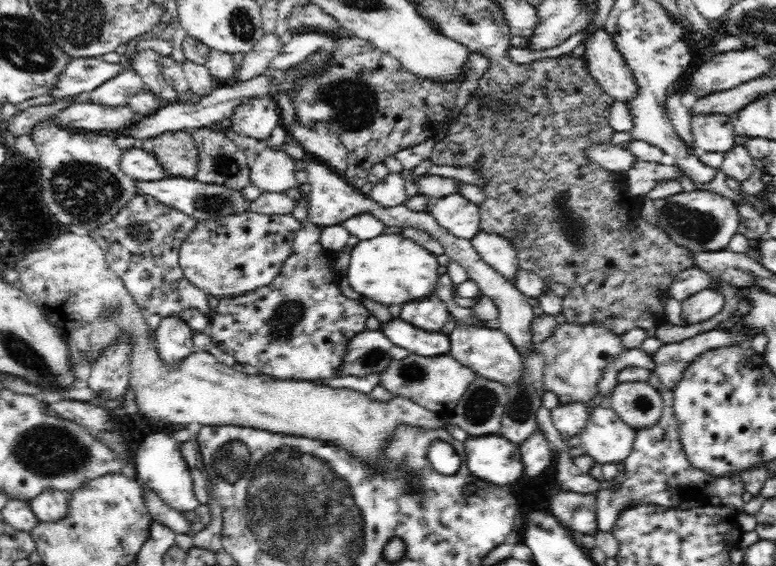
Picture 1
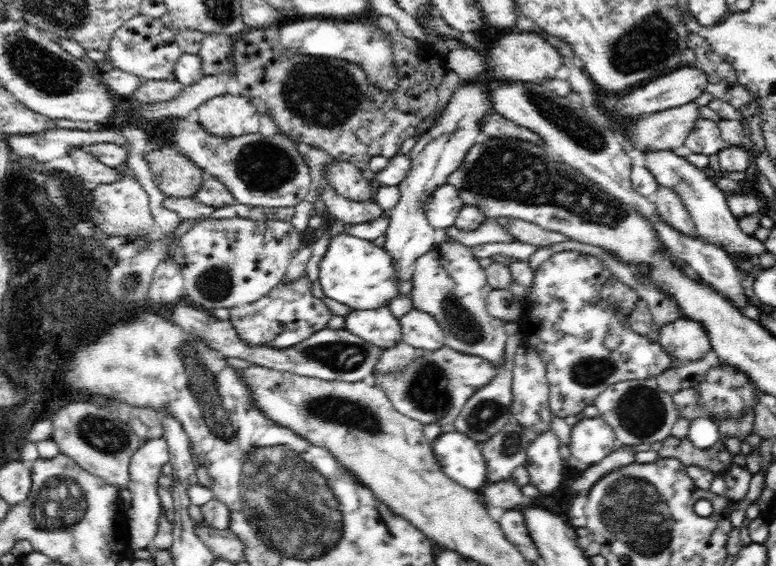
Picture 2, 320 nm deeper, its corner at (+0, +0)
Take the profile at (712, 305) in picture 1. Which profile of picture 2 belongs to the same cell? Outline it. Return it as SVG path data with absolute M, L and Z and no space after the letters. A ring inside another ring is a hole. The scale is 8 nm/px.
M680 317L659 328L658 344L672 357L672 365L696 362L710 350L710 342L698 321Z

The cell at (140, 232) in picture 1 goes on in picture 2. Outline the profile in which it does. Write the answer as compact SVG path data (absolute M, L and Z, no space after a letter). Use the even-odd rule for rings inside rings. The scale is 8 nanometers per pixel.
M126 162L114 166L114 169L118 171L120 178L114 182L98 184L92 192L92 222L96 225L97 232L105 232L108 236L122 236L124 239L134 236L140 240L152 228L153 217L148 194Z

